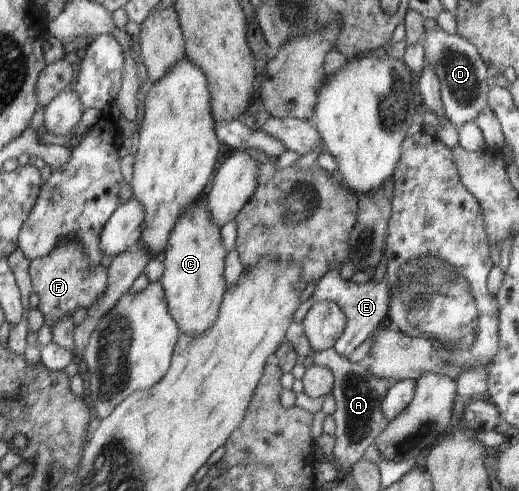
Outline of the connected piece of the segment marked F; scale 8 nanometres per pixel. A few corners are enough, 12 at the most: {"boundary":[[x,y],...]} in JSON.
{"boundary":[[75,238],[28,266],[45,324],[103,298],[108,268]]}

